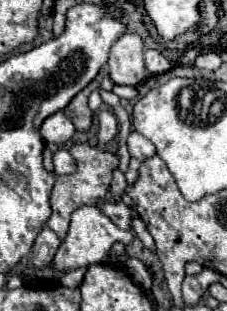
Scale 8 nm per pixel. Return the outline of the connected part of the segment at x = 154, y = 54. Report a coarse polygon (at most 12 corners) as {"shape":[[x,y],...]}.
{"shape":[[145,50],[145,68],[151,76],[171,70],[157,50]]}

